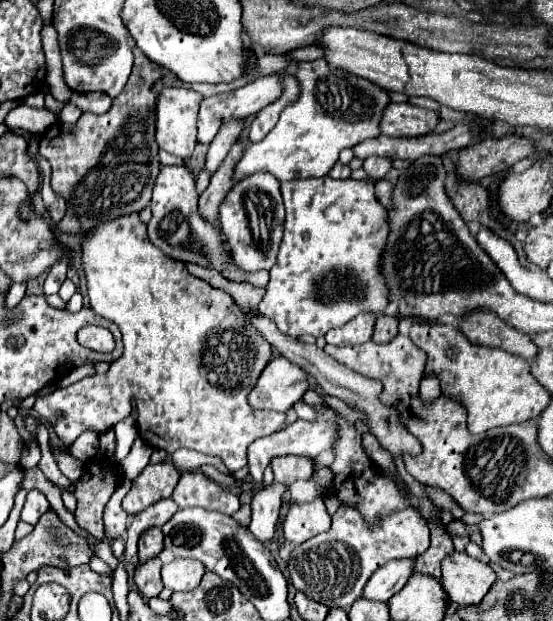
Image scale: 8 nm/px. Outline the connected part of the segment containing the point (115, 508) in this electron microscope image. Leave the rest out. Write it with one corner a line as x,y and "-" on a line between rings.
122,479
120,487
116,487
114,495
110,497
106,509
104,509
104,533
108,541
116,541
122,537
122,533
128,527
128,515
122,509
122,499
130,491
130,481

